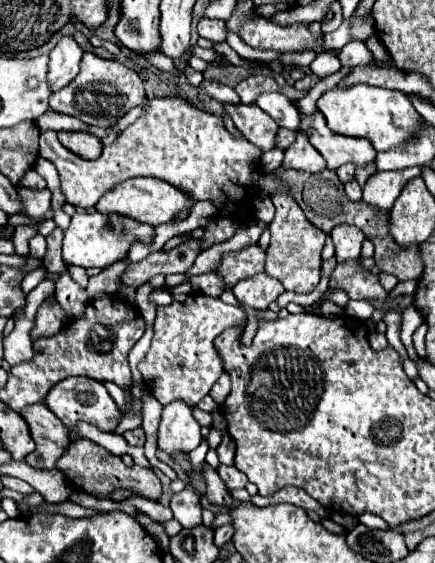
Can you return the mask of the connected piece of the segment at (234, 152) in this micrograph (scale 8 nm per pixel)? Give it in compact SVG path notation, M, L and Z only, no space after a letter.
M179 95L147 101L143 115L129 125L113 145L105 147L101 157L95 161L81 159L65 149L57 141L55 131L41 133L39 155L57 167L61 193L73 207L93 207L101 199L101 193L113 189L113 185L121 181L133 177L155 177L187 191L193 201L211 201L221 217L235 219L245 217L239 201L253 189L251 175L261 159L261 151L247 139L233 137L223 127L223 119L219 115L199 109Z

